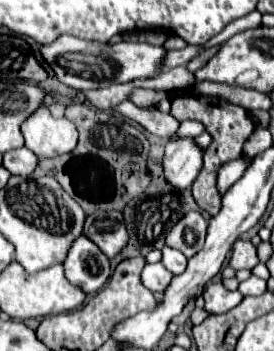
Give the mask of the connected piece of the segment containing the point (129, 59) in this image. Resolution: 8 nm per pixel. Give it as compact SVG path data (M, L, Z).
M61 36L49 46L41 46L43 58L55 70L57 78L75 90L95 90L111 84L125 84L139 78L153 78L163 70L163 60L167 50L163 46L139 44L139 42L119 42L119 44L97 44L79 40L73 36Z

